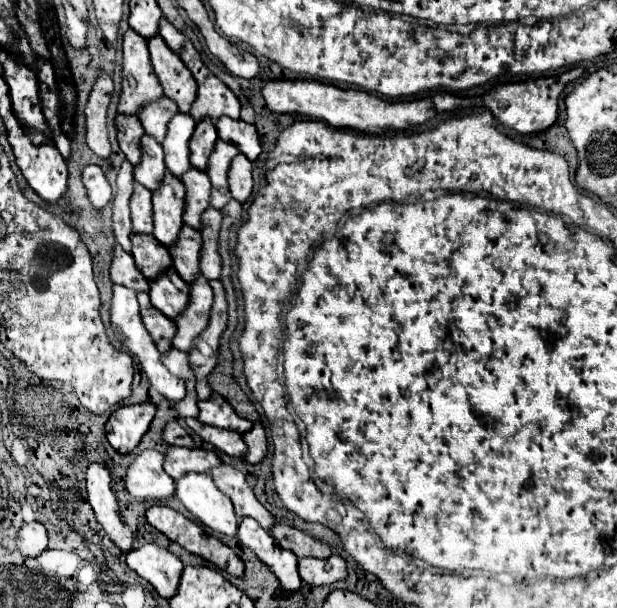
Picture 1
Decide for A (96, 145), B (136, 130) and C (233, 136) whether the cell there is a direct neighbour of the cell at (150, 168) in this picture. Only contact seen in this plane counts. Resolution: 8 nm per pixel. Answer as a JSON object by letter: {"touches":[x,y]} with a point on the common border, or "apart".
{"A":"apart","B":{"touches":[141,152]},"C":"apart"}

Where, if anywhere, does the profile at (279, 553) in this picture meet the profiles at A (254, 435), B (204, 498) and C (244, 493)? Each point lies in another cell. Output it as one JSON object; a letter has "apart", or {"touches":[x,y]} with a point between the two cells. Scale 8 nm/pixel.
{"A":"apart","B":{"touches":[238,526]},"C":{"touches":[256,521]}}

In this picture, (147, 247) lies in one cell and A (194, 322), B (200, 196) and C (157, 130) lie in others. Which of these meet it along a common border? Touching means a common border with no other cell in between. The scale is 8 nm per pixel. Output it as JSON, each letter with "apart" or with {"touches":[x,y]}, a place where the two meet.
{"A":"apart","B":"apart","C":"apart"}

